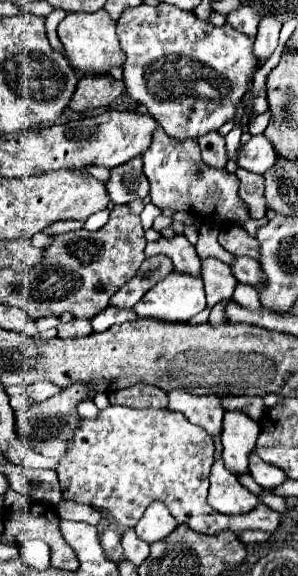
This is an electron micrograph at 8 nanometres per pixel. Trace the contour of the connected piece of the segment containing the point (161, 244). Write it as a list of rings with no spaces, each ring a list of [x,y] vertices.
[[[175,235],[171,241],[159,239],[155,243],[147,243],[145,255],[167,255],[173,259],[175,271],[187,273],[191,277],[201,277],[201,257],[197,255],[195,247],[185,239],[185,235]]]

